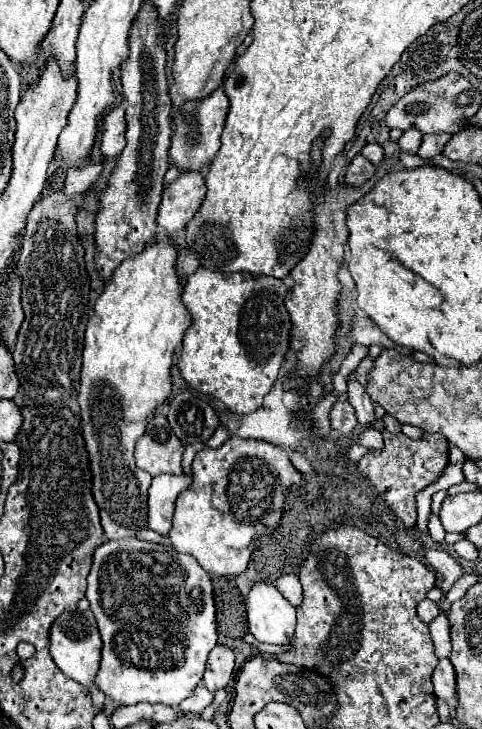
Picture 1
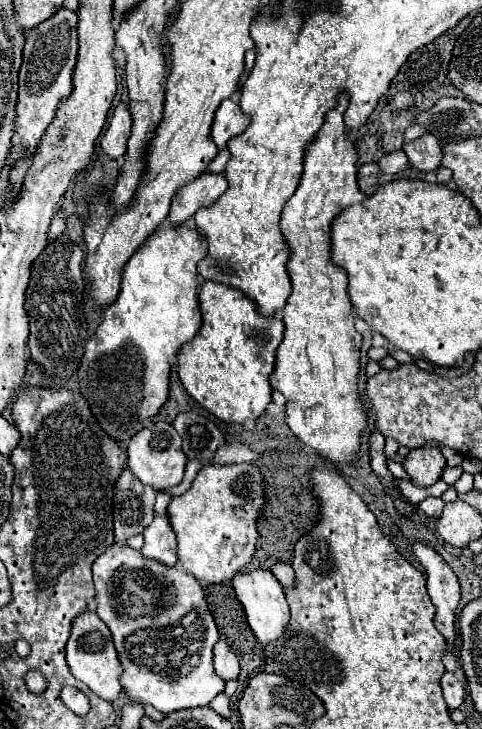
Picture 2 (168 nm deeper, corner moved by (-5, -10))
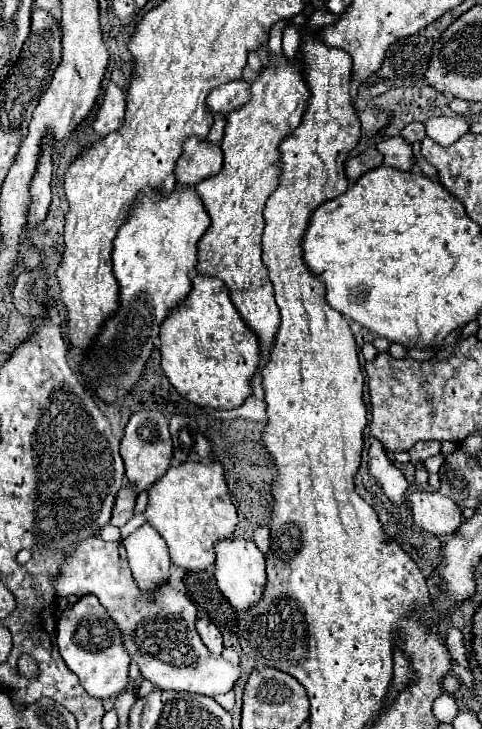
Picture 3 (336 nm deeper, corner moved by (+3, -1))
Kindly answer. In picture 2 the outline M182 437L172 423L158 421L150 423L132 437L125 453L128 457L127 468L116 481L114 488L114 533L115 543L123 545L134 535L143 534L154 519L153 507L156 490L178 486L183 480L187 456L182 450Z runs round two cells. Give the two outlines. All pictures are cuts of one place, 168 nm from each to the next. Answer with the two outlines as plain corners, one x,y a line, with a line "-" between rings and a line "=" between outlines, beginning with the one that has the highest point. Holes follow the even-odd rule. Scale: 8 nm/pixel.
158,421
150,423
132,437
125,453
128,457
127,468
144,485
152,486
154,491
178,486
183,480
187,456
182,450
182,437
178,435
172,423
=
126,468
114,488
115,543
123,545
134,535
143,534
154,519
153,507
156,491
144,485

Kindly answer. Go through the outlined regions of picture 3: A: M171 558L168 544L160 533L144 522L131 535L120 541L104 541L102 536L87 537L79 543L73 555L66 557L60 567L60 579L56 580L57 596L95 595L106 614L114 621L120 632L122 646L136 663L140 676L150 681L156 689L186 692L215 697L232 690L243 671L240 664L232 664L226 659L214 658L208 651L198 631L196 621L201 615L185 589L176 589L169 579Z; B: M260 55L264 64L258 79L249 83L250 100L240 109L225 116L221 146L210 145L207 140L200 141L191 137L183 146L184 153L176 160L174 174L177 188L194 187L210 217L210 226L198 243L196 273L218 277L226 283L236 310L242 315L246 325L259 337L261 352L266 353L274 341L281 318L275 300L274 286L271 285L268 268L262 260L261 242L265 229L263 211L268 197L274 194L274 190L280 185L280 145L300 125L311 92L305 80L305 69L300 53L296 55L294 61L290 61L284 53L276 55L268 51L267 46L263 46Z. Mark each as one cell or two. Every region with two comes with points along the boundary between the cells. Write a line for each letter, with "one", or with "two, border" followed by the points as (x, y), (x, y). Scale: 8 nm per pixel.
A: two, border (122, 540), (133, 579), (141, 589), (152, 589), (167, 580)
B: two, border (221, 146), (222, 164), (220, 170), (213, 176), (193, 186)

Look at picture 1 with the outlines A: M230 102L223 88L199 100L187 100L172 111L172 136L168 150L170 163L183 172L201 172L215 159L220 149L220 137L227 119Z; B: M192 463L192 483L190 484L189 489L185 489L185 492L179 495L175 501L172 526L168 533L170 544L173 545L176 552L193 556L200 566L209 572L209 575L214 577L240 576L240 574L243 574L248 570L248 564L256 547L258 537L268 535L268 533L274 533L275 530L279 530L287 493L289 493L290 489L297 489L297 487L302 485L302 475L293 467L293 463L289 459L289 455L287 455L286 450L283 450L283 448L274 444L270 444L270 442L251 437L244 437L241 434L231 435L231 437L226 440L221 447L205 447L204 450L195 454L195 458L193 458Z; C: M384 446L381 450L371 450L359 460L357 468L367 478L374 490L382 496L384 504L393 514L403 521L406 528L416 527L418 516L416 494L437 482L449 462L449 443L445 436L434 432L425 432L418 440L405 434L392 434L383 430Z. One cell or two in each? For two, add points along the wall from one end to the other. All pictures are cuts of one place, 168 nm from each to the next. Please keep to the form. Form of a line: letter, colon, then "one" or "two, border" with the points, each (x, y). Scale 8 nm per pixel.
A: one
B: one
C: one

